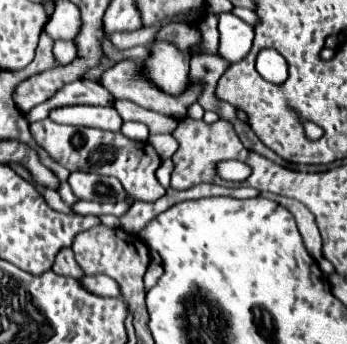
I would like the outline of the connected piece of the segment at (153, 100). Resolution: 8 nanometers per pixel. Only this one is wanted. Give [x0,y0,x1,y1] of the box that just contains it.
[101,61,199,119]

